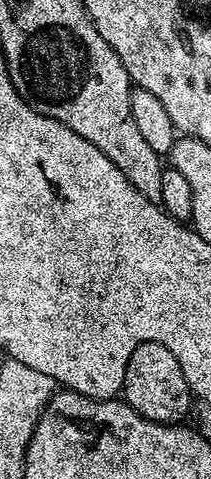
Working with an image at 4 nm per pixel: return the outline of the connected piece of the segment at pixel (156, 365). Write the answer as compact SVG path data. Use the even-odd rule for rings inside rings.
M159 343L136 345L132 349L132 357L128 357L128 369L124 369L124 385L121 398L136 413L157 423L181 424L182 419L191 414L192 392L184 377L184 369L180 369L180 361L164 349Z

